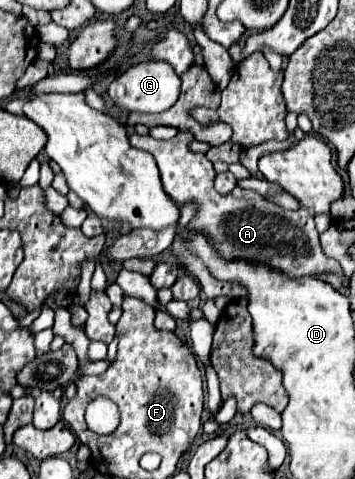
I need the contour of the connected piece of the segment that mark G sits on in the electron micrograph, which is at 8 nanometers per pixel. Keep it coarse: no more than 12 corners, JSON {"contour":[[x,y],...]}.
{"contour":[[166,61],[128,67],[108,97],[124,111],[174,105],[180,77]]}

